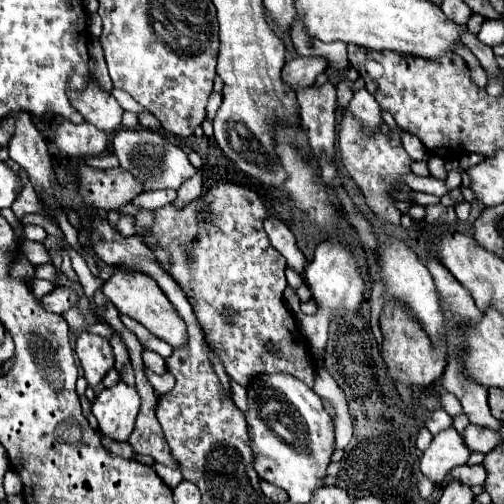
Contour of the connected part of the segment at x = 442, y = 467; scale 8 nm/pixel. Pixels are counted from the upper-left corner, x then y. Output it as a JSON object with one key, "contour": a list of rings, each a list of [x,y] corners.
{"contour":[[[454,428],[444,430],[432,438],[432,444],[424,450],[420,462],[420,470],[430,482],[444,484],[456,466],[468,462],[470,450],[466,450],[466,444],[460,438],[462,436]]]}

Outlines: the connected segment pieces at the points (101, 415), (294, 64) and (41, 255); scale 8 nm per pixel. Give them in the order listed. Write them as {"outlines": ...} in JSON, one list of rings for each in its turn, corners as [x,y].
{"outlines":[[[[120,380],[112,388],[102,390],[92,404],[92,414],[98,420],[100,432],[120,442],[124,442],[132,434],[138,410],[138,390],[134,386],[128,386],[124,380]]],[[[294,58],[290,62],[286,62],[284,70],[282,70],[282,78],[286,78],[286,82],[296,90],[296,88],[306,88],[310,86],[318,74],[322,74],[328,68],[326,58]]],[[[25,240],[21,245],[21,252],[32,265],[42,265],[51,262],[44,245],[40,242]]]]}

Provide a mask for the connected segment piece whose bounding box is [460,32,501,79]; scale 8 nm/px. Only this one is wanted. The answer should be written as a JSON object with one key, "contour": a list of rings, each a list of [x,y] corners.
{"contour":[[[462,32],[462,38],[460,38],[460,40],[462,40],[464,46],[468,47],[476,56],[489,79],[501,74],[501,69],[496,62],[492,48],[482,44],[476,34]]]}

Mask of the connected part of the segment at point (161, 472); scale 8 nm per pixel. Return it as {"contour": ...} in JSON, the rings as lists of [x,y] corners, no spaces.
{"contour":[[[156,462],[156,464],[154,464],[154,470],[156,470],[156,474],[166,482],[166,486],[168,486],[168,488],[178,486],[178,484],[184,480],[178,468],[168,468],[168,466],[164,466],[164,464],[158,464],[158,462]]]}

